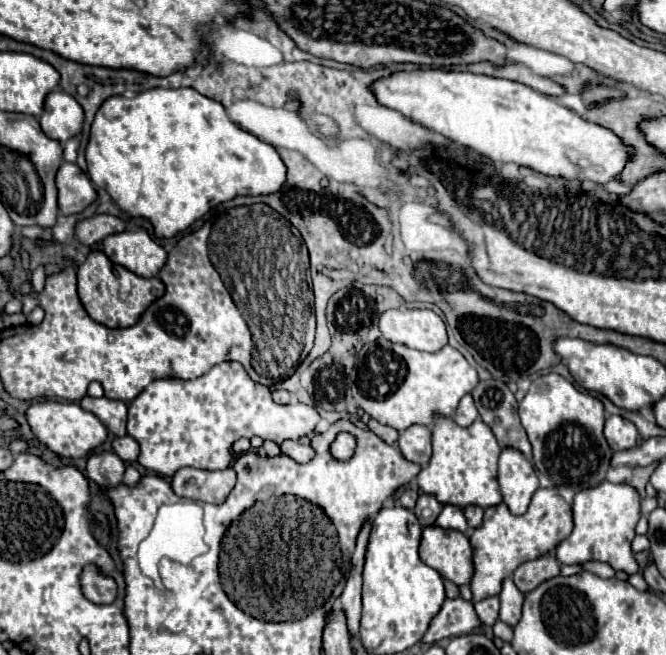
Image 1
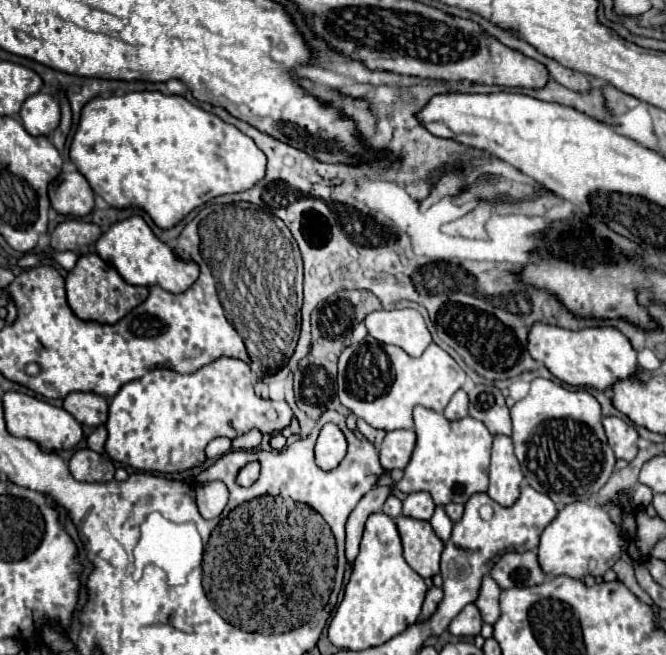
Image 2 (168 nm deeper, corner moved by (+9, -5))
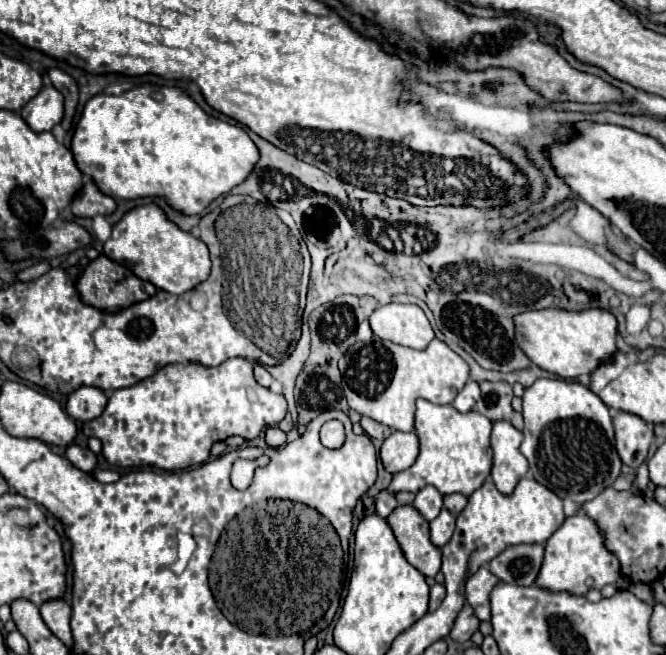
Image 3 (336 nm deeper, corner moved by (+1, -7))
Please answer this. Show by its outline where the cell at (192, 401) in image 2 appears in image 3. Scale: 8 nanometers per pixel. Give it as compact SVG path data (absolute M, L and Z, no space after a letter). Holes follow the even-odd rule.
M230 358L214 368L204 368L198 364L168 364L154 376L144 378L134 386L114 390L102 416L84 424L84 434L92 434L102 442L102 454L114 466L156 466L160 470L184 470L204 464L210 458L212 444L230 436L254 440L264 428L276 426L286 416L286 412L286 398L260 386L252 376L252 362L246 358Z

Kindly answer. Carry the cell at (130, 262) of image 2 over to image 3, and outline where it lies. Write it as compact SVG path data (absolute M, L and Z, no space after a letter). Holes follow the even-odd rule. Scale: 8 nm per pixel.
M156 204L138 206L126 212L124 218L114 226L112 236L104 242L104 254L110 260L128 266L136 276L140 276L140 280L148 280L156 288L176 296L196 288L210 276L206 244L176 228L170 220L166 220L164 212Z

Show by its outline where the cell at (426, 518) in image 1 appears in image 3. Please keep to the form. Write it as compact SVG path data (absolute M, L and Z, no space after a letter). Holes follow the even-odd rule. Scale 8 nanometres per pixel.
M426 486L422 488L418 494L416 494L416 500L414 500L414 508L430 522L434 520L440 510L442 510L442 494L434 488L434 486Z

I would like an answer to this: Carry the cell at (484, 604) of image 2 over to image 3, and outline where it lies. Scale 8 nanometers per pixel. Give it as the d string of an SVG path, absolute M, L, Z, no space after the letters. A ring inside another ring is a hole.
M484 566L466 582L466 602L474 608L474 614L488 622L492 618L490 614L490 592L500 580Z

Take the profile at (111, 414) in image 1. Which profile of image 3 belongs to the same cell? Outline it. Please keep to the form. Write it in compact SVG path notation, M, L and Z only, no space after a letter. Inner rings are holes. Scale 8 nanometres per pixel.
M82 386L68 396L66 412L74 420L88 422L88 420L96 420L96 416L100 416L100 412L104 412L106 404L108 404L108 398L106 398L104 390L92 388L92 386Z

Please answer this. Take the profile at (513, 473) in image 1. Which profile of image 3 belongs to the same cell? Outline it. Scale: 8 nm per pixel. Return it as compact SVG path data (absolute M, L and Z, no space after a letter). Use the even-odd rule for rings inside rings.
M496 422L492 436L492 450L494 450L494 464L492 464L492 482L496 488L510 496L520 482L528 474L528 460L520 452L522 432L518 432L510 422Z

